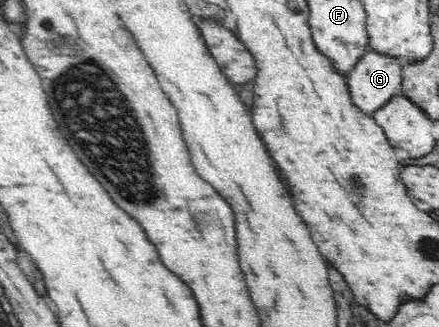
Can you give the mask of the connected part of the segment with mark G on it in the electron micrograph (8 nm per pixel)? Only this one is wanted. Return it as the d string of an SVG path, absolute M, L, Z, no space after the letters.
M368 50L348 72L347 83L356 107L373 115L382 110L395 96L400 94L403 81L402 60Z

